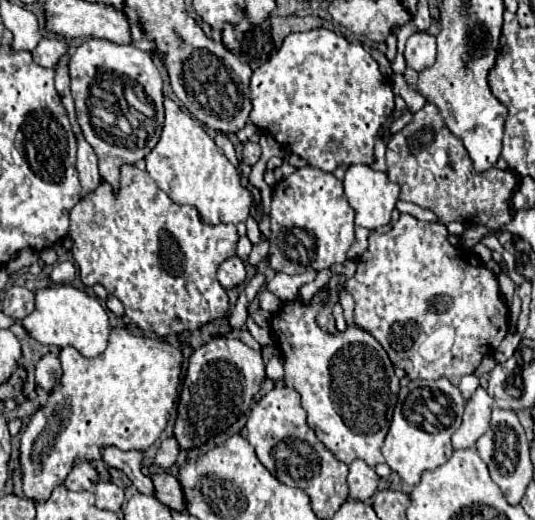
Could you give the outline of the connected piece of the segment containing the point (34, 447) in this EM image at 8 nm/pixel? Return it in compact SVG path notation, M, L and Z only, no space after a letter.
M113 328L107 350L95 358L85 358L75 348L63 348L59 354L63 376L55 390L49 394L45 408L39 408L25 432L21 434L21 474L23 492L33 502L43 502L51 492L65 482L75 460L99 460L105 446L117 446L119 450L147 450L159 434L165 430L169 412L173 410L181 374L183 354L157 338L133 336L127 328Z

